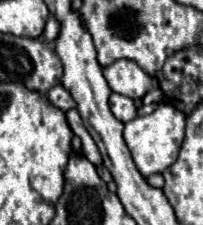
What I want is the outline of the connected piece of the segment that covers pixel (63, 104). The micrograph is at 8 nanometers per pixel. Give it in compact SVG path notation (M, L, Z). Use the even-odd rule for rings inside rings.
M58 83L56 87L52 87L52 89L48 91L48 99L50 99L50 103L52 103L54 107L60 107L62 111L68 111L68 109L74 109L74 107L76 107L74 97L70 95L70 91L68 91L62 83Z

